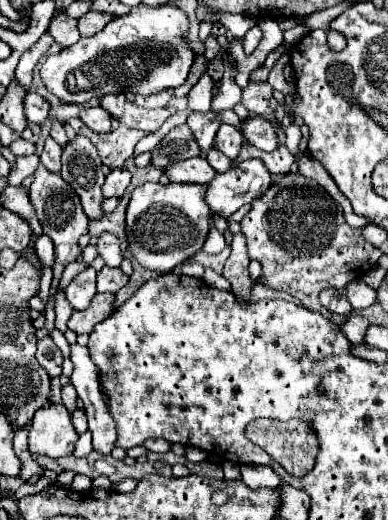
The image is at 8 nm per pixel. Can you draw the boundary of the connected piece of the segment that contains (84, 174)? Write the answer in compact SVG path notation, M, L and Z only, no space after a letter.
M76 135L76 139L62 149L60 175L78 193L84 213L92 221L102 219L102 215L104 215L104 211L102 211L102 201L104 201L102 161L100 161L94 145L86 137Z

